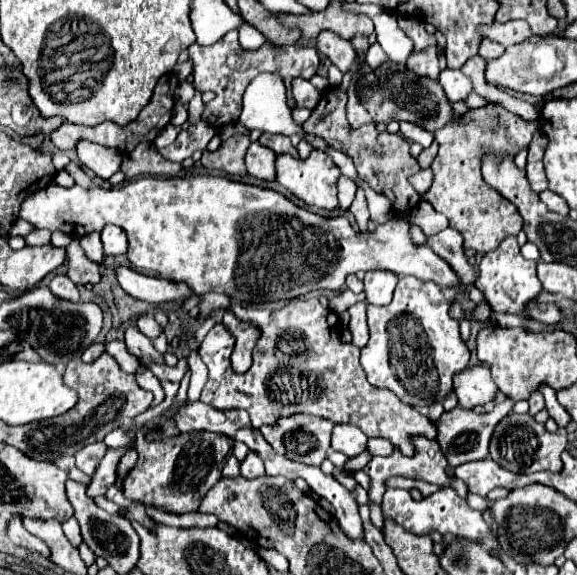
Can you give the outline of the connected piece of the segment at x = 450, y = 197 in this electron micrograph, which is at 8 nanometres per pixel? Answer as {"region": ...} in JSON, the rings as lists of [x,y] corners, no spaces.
{"region":[[[486,105],[482,109],[472,109],[462,115],[458,123],[446,125],[434,133],[440,143],[438,155],[434,157],[432,171],[434,183],[424,193],[424,201],[428,201],[438,213],[444,213],[450,221],[450,227],[458,229],[464,237],[464,247],[474,249],[478,253],[492,251],[506,235],[518,235],[522,231],[522,217],[518,209],[504,199],[496,189],[484,183],[480,173],[480,159],[484,151],[492,153],[510,153],[512,155],[526,147],[532,139],[532,133],[538,129],[538,123],[522,121],[520,117],[508,113],[500,105]]]}

